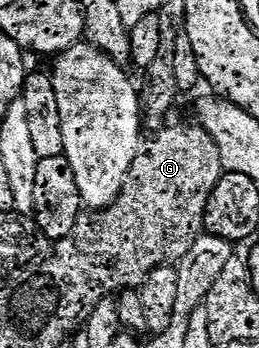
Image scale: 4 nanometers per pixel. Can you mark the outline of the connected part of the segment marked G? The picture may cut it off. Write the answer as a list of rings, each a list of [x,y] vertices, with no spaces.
[[[199,126],[191,127],[167,127],[153,137],[150,148],[139,151],[131,166],[138,176],[110,205],[106,244],[98,244],[98,256],[110,260],[106,284],[114,276],[114,284],[121,284],[125,290],[137,289],[146,283],[152,269],[177,265],[203,231],[208,198],[220,182],[223,168],[210,134]]]

